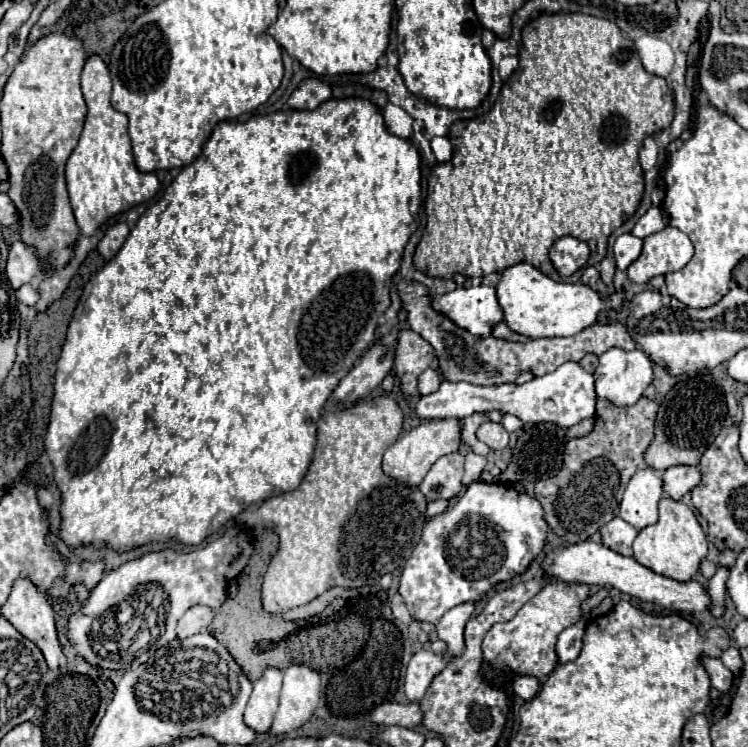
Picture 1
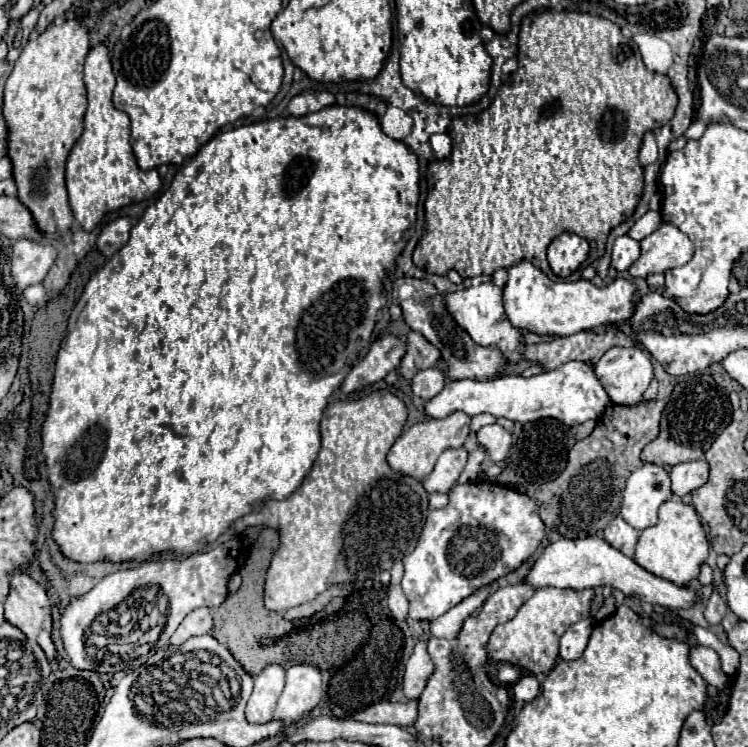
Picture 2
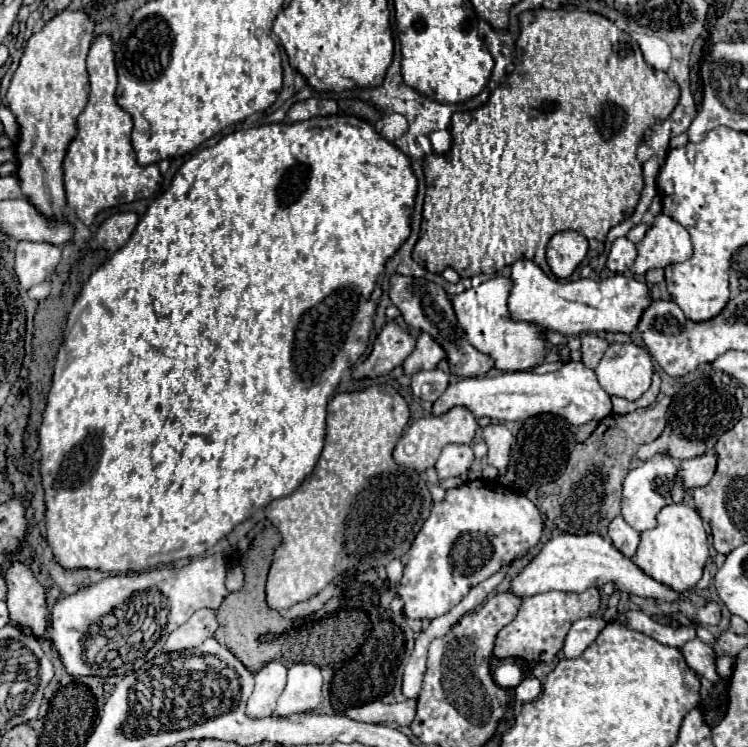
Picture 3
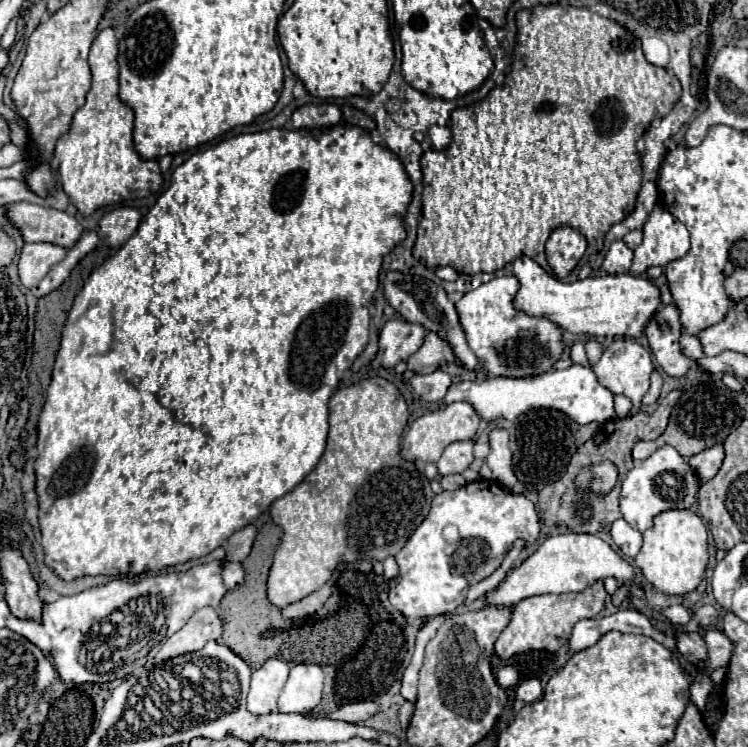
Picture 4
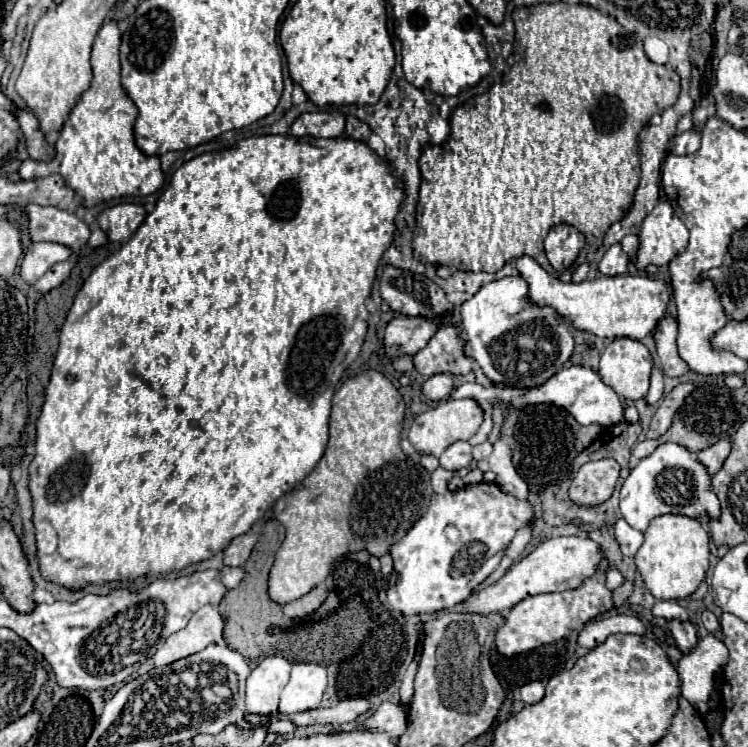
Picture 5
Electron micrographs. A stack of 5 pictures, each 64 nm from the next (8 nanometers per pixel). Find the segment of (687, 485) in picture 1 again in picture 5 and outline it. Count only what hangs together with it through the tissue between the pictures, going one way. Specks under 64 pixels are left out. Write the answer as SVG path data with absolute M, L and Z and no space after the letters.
M730 438L728 440L718 440L714 446L702 450L696 458L702 466L706 466L708 474L714 476L722 468L724 460L728 458L728 452L730 452Z

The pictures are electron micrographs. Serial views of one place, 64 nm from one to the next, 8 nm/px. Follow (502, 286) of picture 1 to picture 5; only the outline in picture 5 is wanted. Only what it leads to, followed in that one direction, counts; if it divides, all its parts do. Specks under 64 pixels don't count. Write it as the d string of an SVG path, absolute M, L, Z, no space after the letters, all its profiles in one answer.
M520 256L516 260L520 276L528 284L528 300L536 306L550 306L560 318L570 322L576 330L586 330L600 338L634 338L642 340L652 332L658 320L666 314L668 288L666 282L656 278L636 274L636 276L600 276L594 280L582 282L562 282L556 276L548 274L536 260L530 256Z

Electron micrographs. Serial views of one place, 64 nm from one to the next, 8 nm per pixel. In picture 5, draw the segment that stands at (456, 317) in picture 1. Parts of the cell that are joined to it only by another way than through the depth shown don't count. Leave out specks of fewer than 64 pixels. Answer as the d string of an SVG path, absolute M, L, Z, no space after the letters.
M520 276L500 278L490 284L484 284L470 300L458 306L462 316L462 328L466 332L466 344L470 356L480 364L484 374L494 384L516 384L516 386L540 386L548 376L554 376L562 364L574 352L574 338L570 334L570 326L556 316L556 312L548 306L538 308L528 300L528 284Z

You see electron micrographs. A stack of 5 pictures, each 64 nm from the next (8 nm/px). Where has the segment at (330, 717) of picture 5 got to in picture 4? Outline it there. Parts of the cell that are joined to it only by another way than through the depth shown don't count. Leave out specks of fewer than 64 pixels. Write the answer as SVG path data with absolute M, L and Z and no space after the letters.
M364 700L364 702L344 704L342 708L338 708L336 712L332 712L328 716L332 716L334 720L344 720L344 722L366 722L378 712L380 712L380 706L376 702Z

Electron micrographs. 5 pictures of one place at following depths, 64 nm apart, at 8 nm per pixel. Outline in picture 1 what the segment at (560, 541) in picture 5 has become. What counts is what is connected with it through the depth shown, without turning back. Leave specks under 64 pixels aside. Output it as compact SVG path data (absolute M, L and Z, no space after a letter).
M578 542L578 544L566 544L560 550L552 552L546 562L544 562L544 570L548 576L554 578L554 582L582 582L582 584L598 584L598 586L612 586L624 594L636 596L640 600L646 602L654 602L660 604L672 612L704 612L710 608L710 594L706 592L706 588L696 582L696 580L688 580L688 582L678 582L672 580L668 576L656 574L650 568L638 564L634 558L626 558L620 556L618 552L612 552L610 548L604 548L600 542Z

